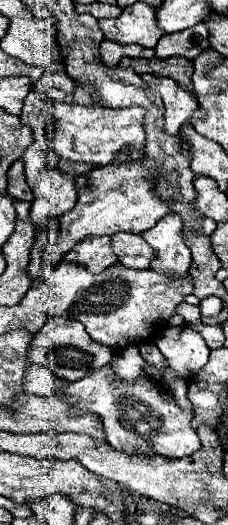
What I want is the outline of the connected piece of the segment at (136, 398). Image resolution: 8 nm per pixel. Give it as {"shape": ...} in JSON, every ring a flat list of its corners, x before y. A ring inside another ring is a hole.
{"shape":[[31,365,25,375,25,391,35,395,53,395,55,391,63,391,65,395,79,397,79,405,101,415,103,427,107,435,107,443,113,449,125,451,127,455,163,455,163,457,185,457,193,455,199,447,199,435,191,427,191,413,183,411,169,389,163,385,155,385,149,379,141,379,133,385,123,383,111,369,105,365,101,369,93,369,87,377,71,383,53,375,53,371,45,367],[119,383,119,387,115,387]]}

